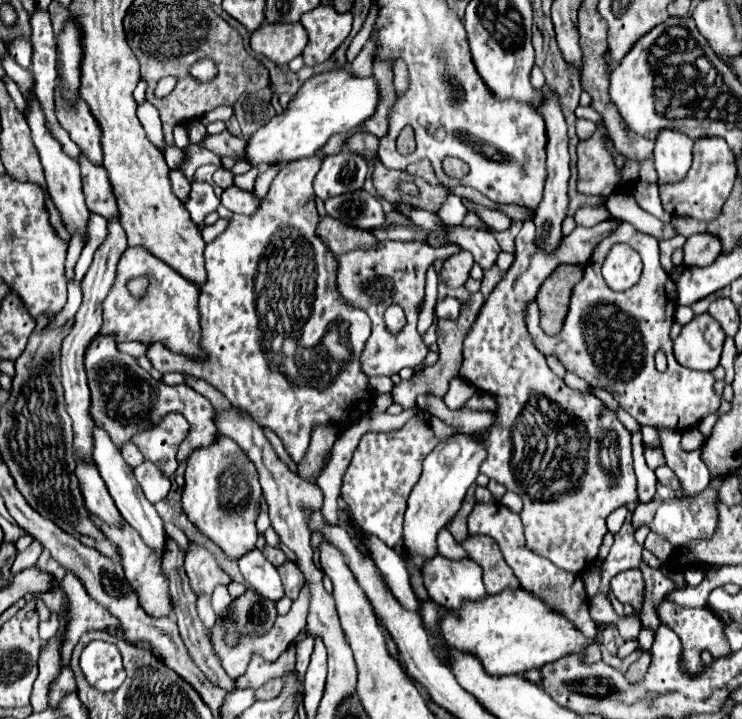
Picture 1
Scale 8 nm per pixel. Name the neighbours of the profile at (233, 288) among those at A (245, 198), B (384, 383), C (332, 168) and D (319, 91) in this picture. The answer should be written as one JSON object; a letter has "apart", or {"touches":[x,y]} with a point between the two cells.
{"A":{"touches":[247,214]},"B":{"touches":[368,387]},"C":{"touches":[315,176]},"D":{"touches":[300,159]}}

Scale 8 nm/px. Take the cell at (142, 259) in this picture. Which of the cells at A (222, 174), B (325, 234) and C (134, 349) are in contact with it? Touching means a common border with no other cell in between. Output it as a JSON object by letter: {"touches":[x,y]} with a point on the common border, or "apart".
{"A":"apart","B":"apart","C":{"touches":[133,340]}}

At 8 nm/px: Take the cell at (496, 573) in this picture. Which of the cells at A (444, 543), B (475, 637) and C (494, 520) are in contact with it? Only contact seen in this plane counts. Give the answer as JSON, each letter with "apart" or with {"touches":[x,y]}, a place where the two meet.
{"A":{"touches":[464,550]},"B":{"touches":[504,589]},"C":{"touches":[501,553]}}

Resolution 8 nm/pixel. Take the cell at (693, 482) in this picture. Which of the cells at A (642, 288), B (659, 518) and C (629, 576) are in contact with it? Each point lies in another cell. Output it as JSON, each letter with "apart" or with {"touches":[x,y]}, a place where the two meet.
{"A":{"touches":[671,430]},"B":{"touches":[696,493]},"C":"apart"}

